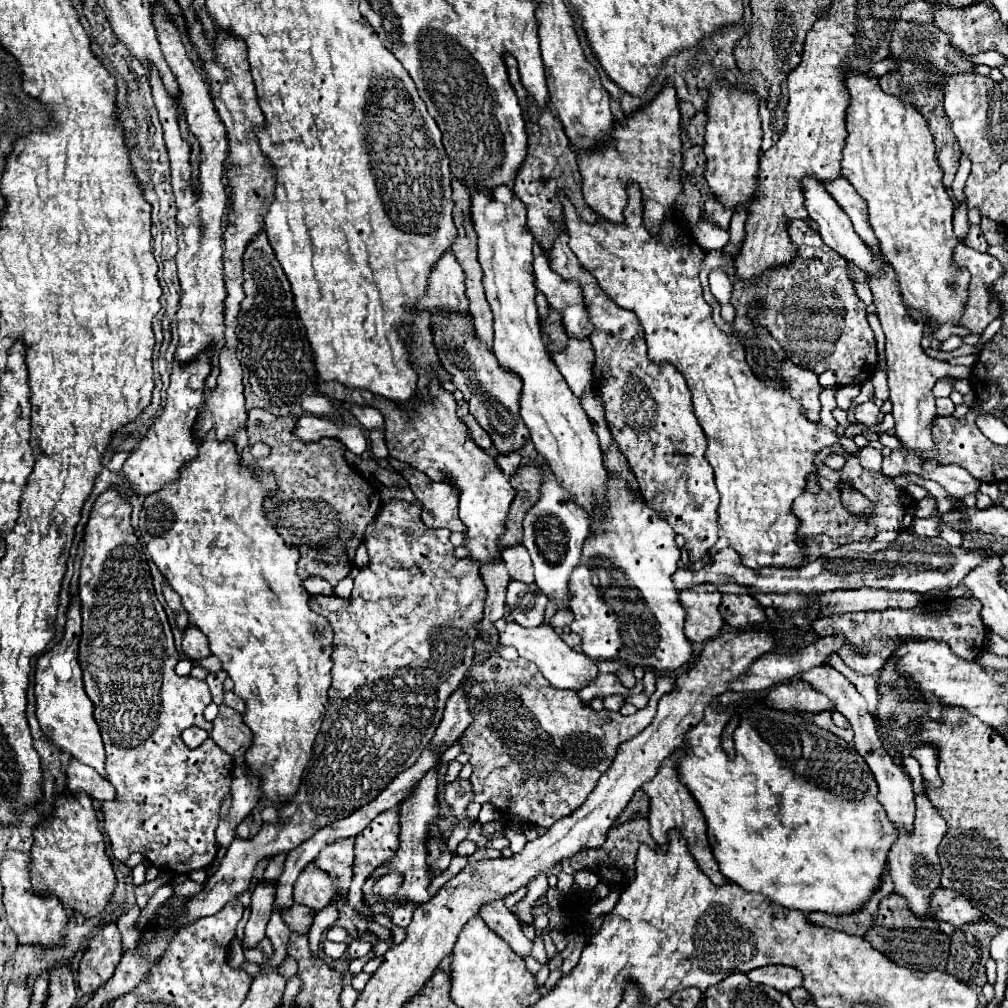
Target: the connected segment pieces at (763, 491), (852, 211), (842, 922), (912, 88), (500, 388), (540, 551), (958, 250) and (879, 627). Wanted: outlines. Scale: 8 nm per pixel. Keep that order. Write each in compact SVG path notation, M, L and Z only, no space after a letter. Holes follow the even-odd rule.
M629 185L629 203L625 207L625 223L613 225L609 221L597 221L595 225L583 223L575 207L569 203L563 193L561 205L565 215L565 225L569 233L569 247L577 255L579 263L591 271L591 275L597 279L601 291L605 291L621 309L631 309L643 329L645 329L645 341L649 347L649 359L655 363L673 363L685 377L691 395L693 395L693 409L699 425L705 431L707 437L707 461L711 463L715 471L717 491L721 495L719 503L719 541L713 545L709 555L715 555L723 547L733 547L741 563L759 571L763 567L787 567L787 569L799 569L805 565L807 555L807 543L799 537L797 529L801 525L799 517L793 513L793 501L795 497L803 495L809 477L817 475L815 469L815 457L821 449L837 445L841 437L853 438L863 431L887 431L894 427L895 421L891 413L885 416L880 425L867 426L855 423L848 427L845 435L839 435L837 421L833 417L833 409L837 409L835 403L835 389L825 389L821 393L821 419L817 423L811 423L803 413L799 411L799 405L795 399L787 395L787 391L769 389L765 387L751 371L751 367L745 361L745 349L743 345L733 337L723 333L711 319L711 307L703 299L701 283L699 283L699 269L705 259L705 251L697 245L693 239L693 233L689 227L673 215L669 221L665 221L665 227L657 237L649 235L643 227L643 205L641 205L641 193L637 185Z
M839 177L831 183L825 185L825 189L833 195L833 199L839 203L839 207L849 215L855 233L869 245L869 247L879 247L879 241L875 239L875 233L871 231L869 219L867 219L867 203L863 203L863 197L847 183L847 179Z
M885 875L883 881L881 881L881 891L861 911L851 913L851 915L843 915L843 917L833 917L833 915L827 915L827 913L811 913L811 915L807 915L807 919L811 923L819 923L819 925L829 927L829 929L835 929L835 931L845 931L845 933L861 935L863 937L863 933L869 931L871 921L875 921L879 901L883 897L887 897L891 891L893 891L893 883L891 883L889 875Z
M917 1L917 3L907 3L901 11L901 17L895 25L893 39L891 39L891 55L889 55L897 71L891 71L883 77L879 77L879 85L885 93L895 95L903 99L903 103L913 105L929 123L931 131L935 129L935 147L937 147L937 163L945 171L943 185L949 191L953 177L959 169L959 157L961 149L959 143L955 143L955 137L951 131L947 131L947 117L943 111L943 81L939 79L939 71L963 71L963 73L973 73L973 63L969 61L971 55L965 51L959 51L957 47L951 47L951 35L945 35L945 31L939 31L931 19L931 5L927 1ZM923 63L935 63L939 71L931 71L931 67L923 67Z
M433 315L431 329L435 337L435 347L439 349L441 365L451 373L457 389L463 391L471 415L491 435L495 449L501 455L523 449L531 433L527 431L527 425L519 415L519 395L523 387L521 379L515 373L509 373L503 367L499 367L489 347L475 339L475 329L471 319L461 315Z
M553 473L545 477L541 487L541 499L525 515L523 529L523 545L527 547L535 567L535 585L547 595L549 601L557 603L559 609L567 609L571 603L569 577L571 571L579 565L581 547L589 535L589 519L581 511L581 507L571 501L571 495L559 485Z
M963 243L955 247L953 261L959 267L967 267L971 271L969 285L969 303L961 317L961 325L971 333L983 333L983 329L1001 315L1003 305L991 293L991 283L1003 277L1003 265L991 257L989 253L979 253Z
M957 597L943 599L935 603L923 603L915 609L883 609L883 611L861 611L861 613L843 613L837 617L817 617L811 621L815 633L827 635L843 635L847 639L847 647L839 651L843 663L861 675L877 675L885 661L891 655L891 647L899 643L899 639L939 639L961 655L961 659L975 659L983 651L985 627L983 617L979 615L981 603L975 597ZM859 651L865 651L859 655Z

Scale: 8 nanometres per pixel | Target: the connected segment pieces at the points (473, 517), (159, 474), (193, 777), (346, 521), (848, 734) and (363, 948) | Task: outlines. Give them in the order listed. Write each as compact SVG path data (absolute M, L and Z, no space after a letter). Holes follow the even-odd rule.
M435 379L431 381L431 403L421 403L407 413L405 409L397 407L395 403L377 397L369 391L347 389L337 381L319 381L319 393L325 393L331 399L347 401L353 405L371 405L385 415L385 437L387 449L393 459L405 461L411 467L423 471L429 479L435 481L449 481L459 491L459 519L467 525L467 541L465 547L469 549L469 559L475 559L479 565L495 563L501 555L499 537L505 531L507 511L515 499L515 489L511 487L509 479L497 465L497 459L485 449L481 449L469 435L465 423L457 417L457 401L451 393L447 393Z
M199 355L195 361L181 365L173 363L171 373L171 385L167 389L167 403L163 409L163 415L157 419L157 423L149 429L145 439L139 441L139 445L131 451L129 459L123 463L123 477L131 491L137 497L153 495L155 491L163 489L167 483L173 483L179 479L179 471L197 455L199 441L195 439L195 423L199 421L199 415L205 405L203 385L211 371L209 355Z
M109 489L105 493L101 493L97 497L97 501L93 503L89 521L85 525L85 537L83 537L83 557L81 557L81 573L79 573L79 599L81 599L81 617L83 617L83 633L81 633L81 643L79 643L79 665L83 669L83 683L85 683L85 693L87 697L93 701L95 705L95 721L101 729L103 735L103 743L105 743L105 751L107 751L107 761L105 761L105 771L107 771L107 779L109 783L117 789L117 797L113 801L107 801L101 805L101 811L105 815L105 831L109 833L111 839L111 847L113 847L113 855L125 863L129 859L131 853L141 853L151 865L155 865L161 871L171 871L171 873L191 873L195 869L205 869L207 865L211 865L211 861L217 855L217 841L215 841L215 829L219 825L219 803L221 799L231 791L231 771L233 771L233 759L213 743L213 739L207 739L203 745L199 745L197 749L189 749L183 739L181 733L187 727L201 727L205 731L211 731L211 723L203 717L205 707L211 703L211 693L205 681L193 679L193 677L179 677L175 673L175 663L179 661L179 655L175 651L175 643L173 643L173 633L165 615L163 605L159 603L159 599L155 597L153 591L153 579L147 567L147 559L145 553L141 551L139 539L135 537L135 531L129 523L131 517L131 505L129 501L125 501L115 489Z
M251 409L249 419L247 419L249 445L243 449L241 463L247 469L255 471L257 475L271 473L275 477L277 493L265 499L267 519L275 525L275 529L279 529L279 535L285 539L287 545L293 545L303 553L301 561L305 561L305 569L311 575L319 575L319 577L327 579L335 587L343 577L347 577L351 573L353 553L363 543L365 529L375 521L375 515L379 513L379 507L383 503L381 503L379 491L347 463L347 459L345 459L347 447L343 447L343 443L339 443L339 439L323 437L317 443L301 443L293 437L295 421L297 421L295 417L277 417L265 409ZM257 441L263 441L271 447L271 455L267 459L251 457L249 449Z
M823 711L821 715L815 715L815 719L813 719L821 729L827 729L827 731L831 731L833 735L837 735L837 737L841 737L841 739L845 739L847 743L851 743L853 741L853 731L851 729L841 729L841 727L837 727L835 723L833 723L833 719L831 719L831 711Z
M353 939L351 941L351 949L347 949L347 957L349 961L351 959L357 959L357 957L363 957L371 951L371 943L369 941L363 941L363 939Z

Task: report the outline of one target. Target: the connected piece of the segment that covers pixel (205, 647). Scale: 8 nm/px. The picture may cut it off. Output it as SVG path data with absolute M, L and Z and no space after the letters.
M189 625L183 633L183 653L191 661L199 661L199 659L205 659L211 655L207 637L195 625Z

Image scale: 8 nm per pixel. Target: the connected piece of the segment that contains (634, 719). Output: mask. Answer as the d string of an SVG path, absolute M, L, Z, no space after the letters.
M501 657L487 659L483 663L475 663L469 671L471 685L467 685L469 705L473 709L473 723L467 727L461 737L463 751L471 755L473 775L471 783L475 789L477 803L493 803L507 815L515 815L521 821L535 823L539 827L549 829L555 821L571 815L575 809L583 805L587 795L595 789L599 777L611 767L617 747L635 737L641 729L645 729L655 717L655 707L661 695L673 691L675 679L669 675L661 675L657 679L657 689L649 697L647 707L639 709L635 715L623 717L613 711L593 711L589 705L581 703L575 691L555 689L543 679L535 663L527 659L505 661Z

